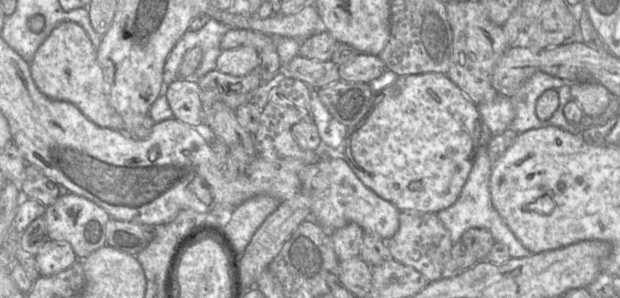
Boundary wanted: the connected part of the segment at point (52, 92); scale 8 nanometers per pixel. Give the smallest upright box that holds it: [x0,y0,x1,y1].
[30,21,155,139]

